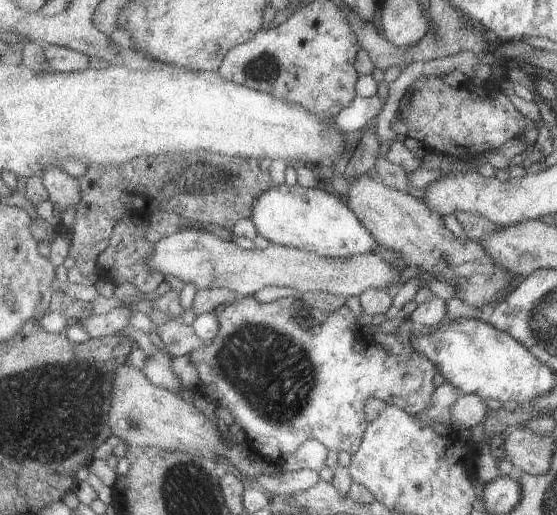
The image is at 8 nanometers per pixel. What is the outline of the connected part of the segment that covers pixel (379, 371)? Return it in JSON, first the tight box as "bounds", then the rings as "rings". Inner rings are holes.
{"bounds":[189,295,438,466],"rings":[[[250,295],[234,302],[219,305],[214,314],[218,317],[220,323],[215,339],[189,354],[190,361],[198,370],[200,379],[199,385],[196,387],[199,390],[197,393],[201,393],[205,399],[209,397],[211,401],[215,401],[216,406],[222,405],[226,407],[233,415],[235,421],[244,430],[247,437],[246,441],[251,449],[260,453],[264,458],[269,458],[274,464],[283,466],[286,459],[293,455],[297,448],[307,440],[319,440],[333,451],[346,451],[351,455],[357,453],[370,424],[370,421],[367,421],[367,415],[365,415],[367,399],[371,399],[371,397],[381,399],[386,405],[399,406],[404,412],[410,413],[413,416],[428,408],[431,396],[437,389],[433,379],[435,379],[438,369],[430,358],[422,356],[415,351],[409,355],[391,354],[389,351],[385,351],[381,345],[377,345],[374,340],[371,340],[371,335],[365,337],[362,337],[361,333],[355,335],[353,333],[353,325],[351,324],[351,314],[347,306],[337,311],[324,312],[305,305],[302,296],[289,296],[288,298],[272,300],[269,303],[260,303],[255,299],[255,296]]]}

